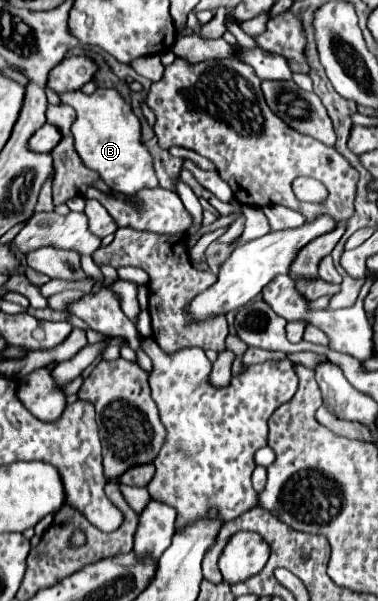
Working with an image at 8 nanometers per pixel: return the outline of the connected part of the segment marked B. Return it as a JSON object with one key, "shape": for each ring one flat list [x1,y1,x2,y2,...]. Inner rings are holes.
{"shape":[[98,88,90,96,78,90,62,94,60,98,78,114,76,122,72,124,72,136,82,162,88,168,96,170,112,190,132,196,142,188,158,187,152,157,146,146,140,142,140,120,116,90]]}

